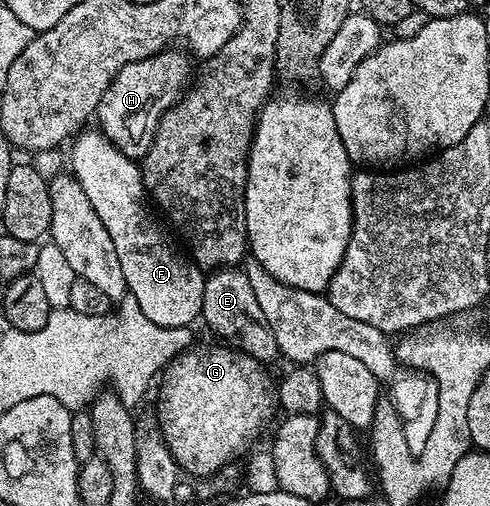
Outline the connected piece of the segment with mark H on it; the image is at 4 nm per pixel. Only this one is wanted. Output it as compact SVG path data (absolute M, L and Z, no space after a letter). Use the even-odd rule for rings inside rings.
M179 48L160 50L158 54L145 60L125 64L125 68L117 72L109 88L105 88L105 96L101 96L99 101L97 126L125 157L136 160L145 157L153 144L155 130L163 114L171 109L177 93L188 89L187 77L191 74L191 62L186 58L188 55L180 50Z

